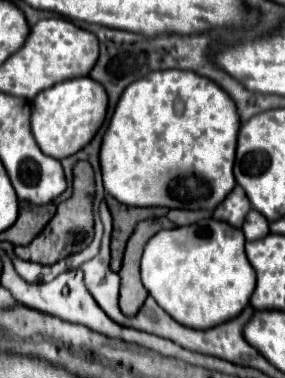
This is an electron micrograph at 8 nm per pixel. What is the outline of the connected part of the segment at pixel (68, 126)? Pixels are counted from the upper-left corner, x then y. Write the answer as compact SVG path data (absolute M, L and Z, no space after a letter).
M90 76L70 78L42 90L32 102L32 134L40 150L52 158L66 158L84 148L104 122L108 108L108 96L102 84L96 84Z

